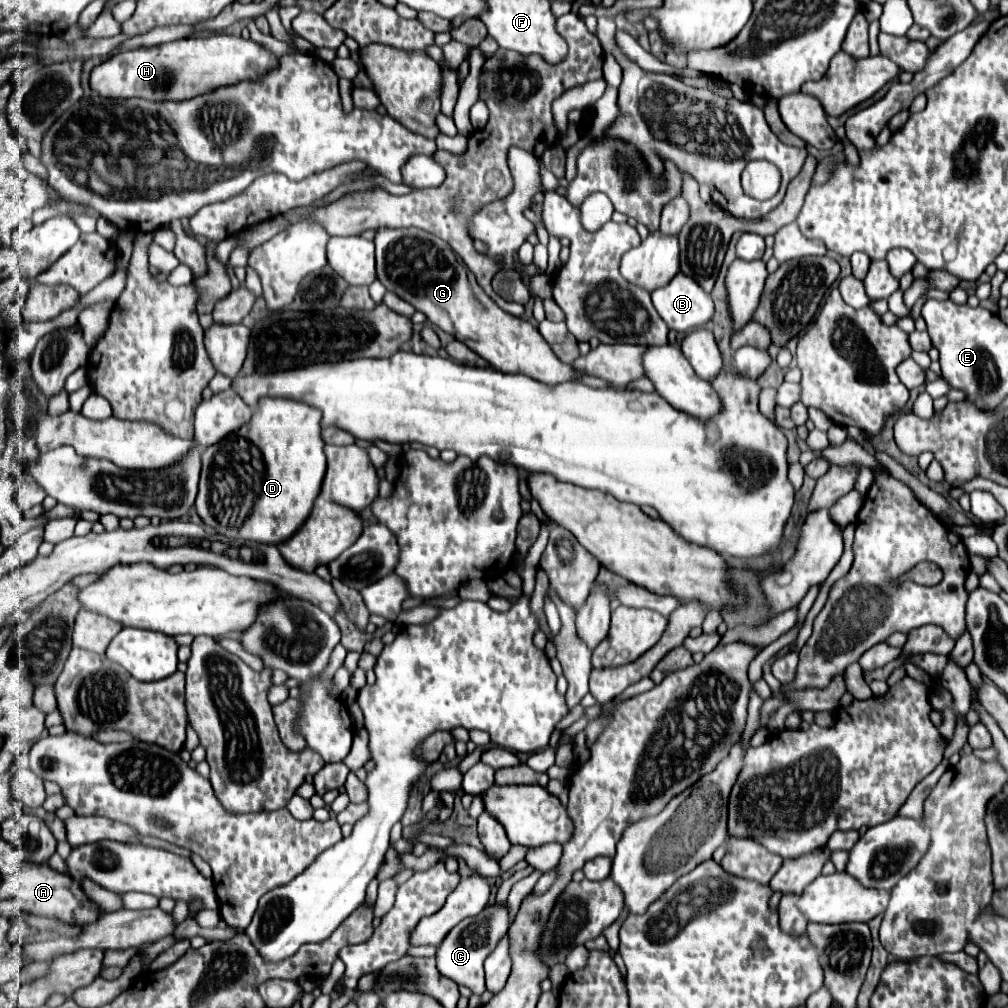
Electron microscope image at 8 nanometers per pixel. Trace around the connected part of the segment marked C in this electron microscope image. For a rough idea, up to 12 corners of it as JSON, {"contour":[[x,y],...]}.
{"contour":[[486,906],[454,926],[436,968],[482,996],[484,960],[508,930],[506,908]]}

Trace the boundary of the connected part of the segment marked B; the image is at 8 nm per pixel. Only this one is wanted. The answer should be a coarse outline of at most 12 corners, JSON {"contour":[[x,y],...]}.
{"contour":[[676,274],[652,292],[670,330],[690,332],[714,316],[696,280]]}

